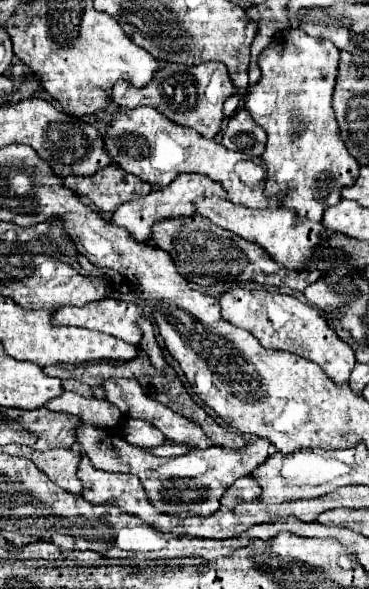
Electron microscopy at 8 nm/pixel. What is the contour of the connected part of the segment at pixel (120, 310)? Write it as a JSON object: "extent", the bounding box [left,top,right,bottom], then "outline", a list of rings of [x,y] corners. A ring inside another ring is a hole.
{"extent":[53,299,143,345],"outline":[[[103,299],[101,303],[91,303],[85,307],[65,305],[53,313],[53,323],[57,325],[77,325],[93,331],[103,331],[113,337],[119,337],[131,345],[141,343],[139,319],[143,319],[143,311],[133,301],[121,299]]]}

